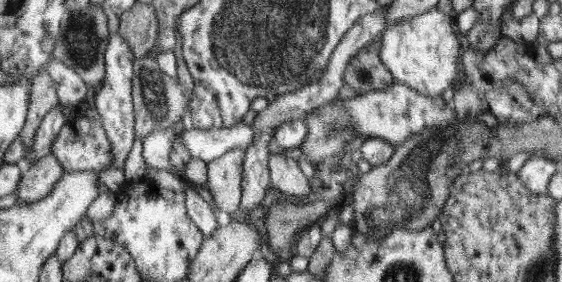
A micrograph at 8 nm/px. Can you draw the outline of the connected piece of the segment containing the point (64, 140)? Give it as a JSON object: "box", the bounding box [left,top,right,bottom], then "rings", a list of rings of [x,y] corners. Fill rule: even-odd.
{"box":[50,115,115,173],"rings":[[[91,115],[80,118],[73,116],[68,119],[61,127],[54,142],[50,153],[59,158],[59,164],[65,173],[73,171],[100,172],[107,170],[115,162],[113,146],[107,136],[107,131]]]}

